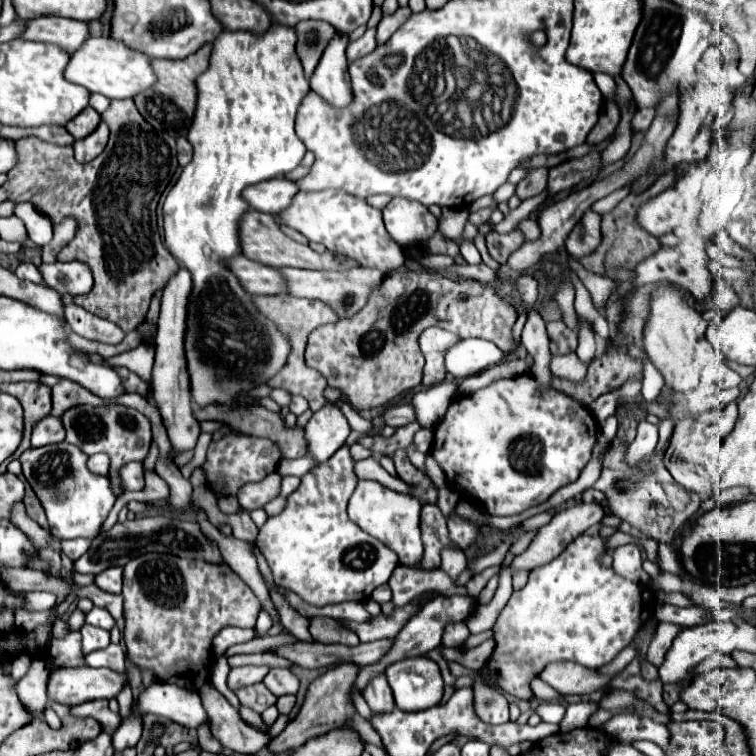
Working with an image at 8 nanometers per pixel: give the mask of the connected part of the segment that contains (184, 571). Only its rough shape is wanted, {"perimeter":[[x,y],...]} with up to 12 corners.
{"perimeter":[[147,553],[123,569],[127,659],[197,691],[213,739],[269,735],[213,687],[213,637],[261,603],[227,565]]}

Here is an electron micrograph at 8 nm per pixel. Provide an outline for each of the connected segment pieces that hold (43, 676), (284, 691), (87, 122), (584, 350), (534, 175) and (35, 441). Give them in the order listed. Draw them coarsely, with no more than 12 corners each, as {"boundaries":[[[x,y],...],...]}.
{"boundaries":[[[33,659],[15,685],[23,705],[39,715],[47,705],[49,661]],[[271,669],[263,679],[277,697],[293,695],[299,679],[289,669]],[[91,107],[65,125],[75,139],[97,129],[99,113]],[[579,321],[577,355],[583,363],[595,357],[595,333]],[[531,167],[517,183],[519,199],[547,189],[547,167]],[[47,415],[33,427],[31,445],[65,439],[61,419]]]}

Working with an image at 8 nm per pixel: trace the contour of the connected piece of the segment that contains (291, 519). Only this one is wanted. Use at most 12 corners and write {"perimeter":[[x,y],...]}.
{"perimeter":[[349,445],[255,539],[315,607],[369,599],[395,553],[347,517]]}

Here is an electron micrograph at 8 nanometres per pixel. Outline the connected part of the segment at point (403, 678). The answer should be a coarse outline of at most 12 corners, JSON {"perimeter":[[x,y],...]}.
{"perimeter":[[409,657],[387,667],[395,705],[439,705],[443,679],[435,661]]}

